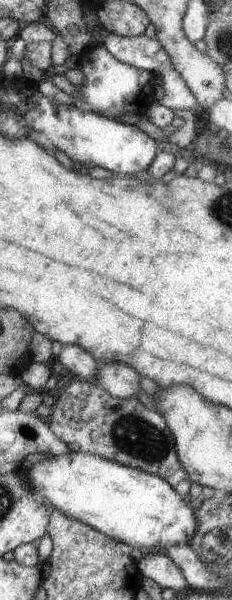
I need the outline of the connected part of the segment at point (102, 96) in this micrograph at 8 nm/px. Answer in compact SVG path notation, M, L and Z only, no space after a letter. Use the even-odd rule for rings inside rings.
M101 44L78 54L75 67L82 73L83 80L79 86L74 85L78 95L72 96L72 99L74 103L77 99L85 102L88 112L112 119L126 113L134 113L139 117L145 115L149 106L159 99L158 83L152 73L116 61Z

